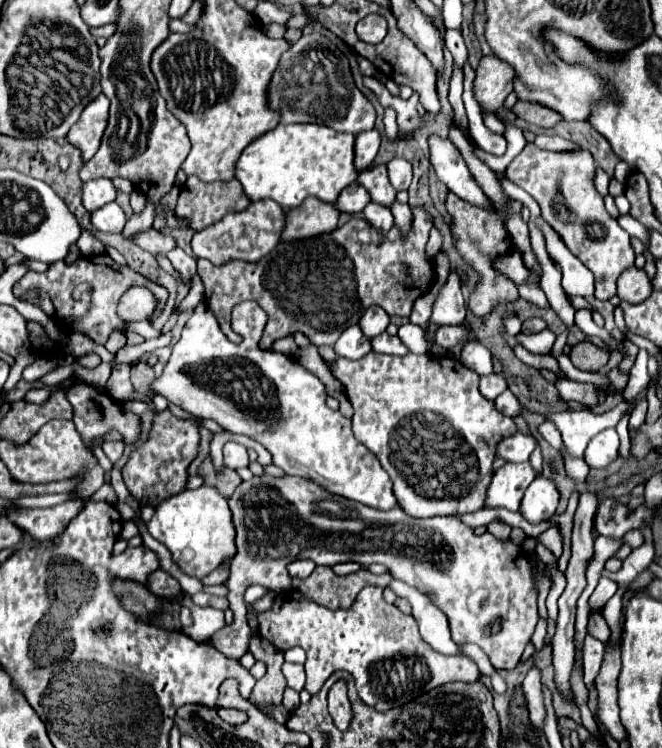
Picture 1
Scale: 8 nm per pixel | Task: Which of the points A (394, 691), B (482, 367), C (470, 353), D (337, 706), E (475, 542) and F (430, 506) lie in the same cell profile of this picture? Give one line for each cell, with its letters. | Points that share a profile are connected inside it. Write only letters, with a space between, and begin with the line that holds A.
A
B C
D
E
F

